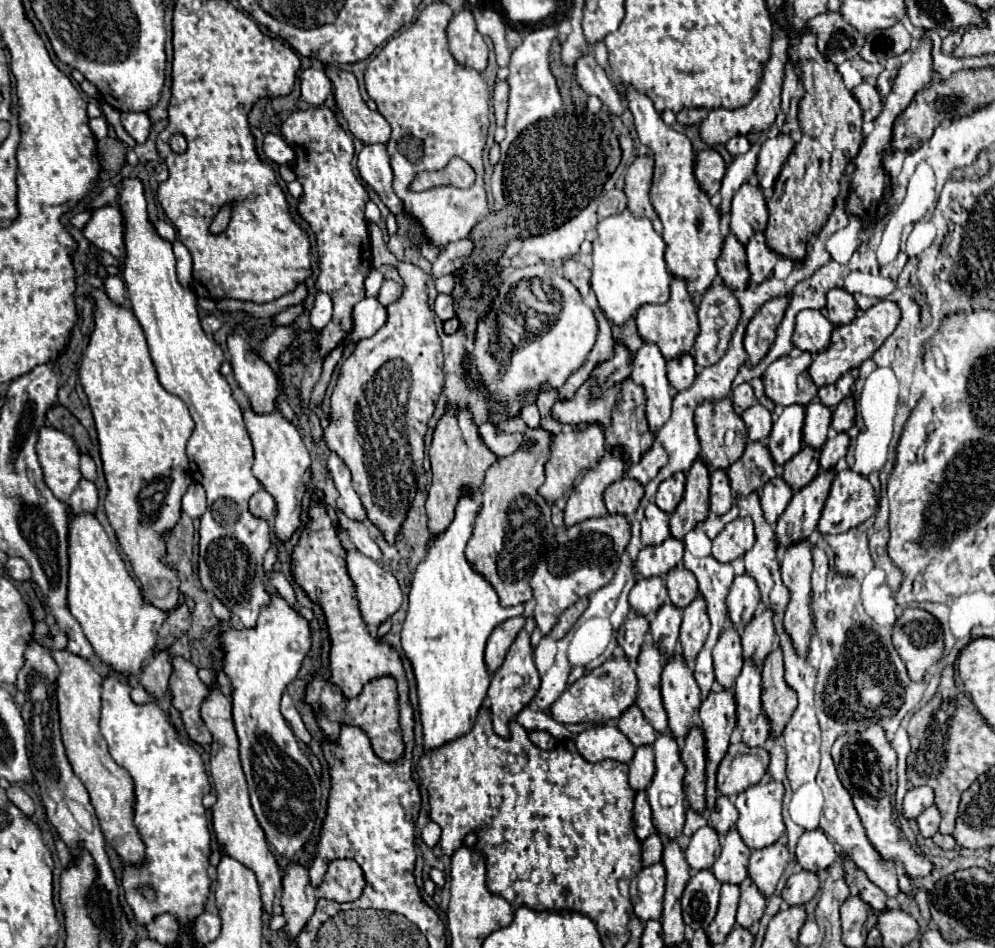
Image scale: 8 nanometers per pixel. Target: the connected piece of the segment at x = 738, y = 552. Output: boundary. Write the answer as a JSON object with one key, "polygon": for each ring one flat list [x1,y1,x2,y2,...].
{"polygon":[[736,518,712,540,712,558,718,562,732,562,742,558,754,546,752,518]]}

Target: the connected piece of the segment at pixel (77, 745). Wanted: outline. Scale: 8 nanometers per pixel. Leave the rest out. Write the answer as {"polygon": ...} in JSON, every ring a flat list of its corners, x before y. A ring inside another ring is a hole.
{"polygon":[[48,634,40,640,40,646,50,650,54,660,58,662,60,674,56,680,56,700,60,712,60,728,62,742,66,746,66,756,72,764,74,774,86,786,90,794,90,802,100,820,100,828,104,832,106,842,120,854,126,862,142,862,144,860,144,844,138,836,138,830,132,822,132,802,134,802,134,786,130,774,120,768,112,756,108,754,106,742,98,730,100,718,100,692,102,692,102,676,90,664,90,660,72,654,70,650,54,650,54,636]]}

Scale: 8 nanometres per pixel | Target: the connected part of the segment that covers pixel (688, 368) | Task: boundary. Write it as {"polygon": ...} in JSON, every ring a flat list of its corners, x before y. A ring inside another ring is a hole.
{"polygon":[[690,354,680,356,678,360,668,362,668,382,680,392,688,390,696,380,696,364]]}

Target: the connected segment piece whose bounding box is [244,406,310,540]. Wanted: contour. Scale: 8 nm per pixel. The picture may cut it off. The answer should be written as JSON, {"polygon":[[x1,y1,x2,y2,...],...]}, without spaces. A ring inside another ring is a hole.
{"polygon":[[250,406,244,408,244,422,254,446,254,466,252,472,260,484,276,498,276,522,274,536,278,540,288,540,290,534,300,526,300,502,304,496,304,486,310,478,310,456,302,444,296,426,286,420,278,408,268,414,258,414]]}

